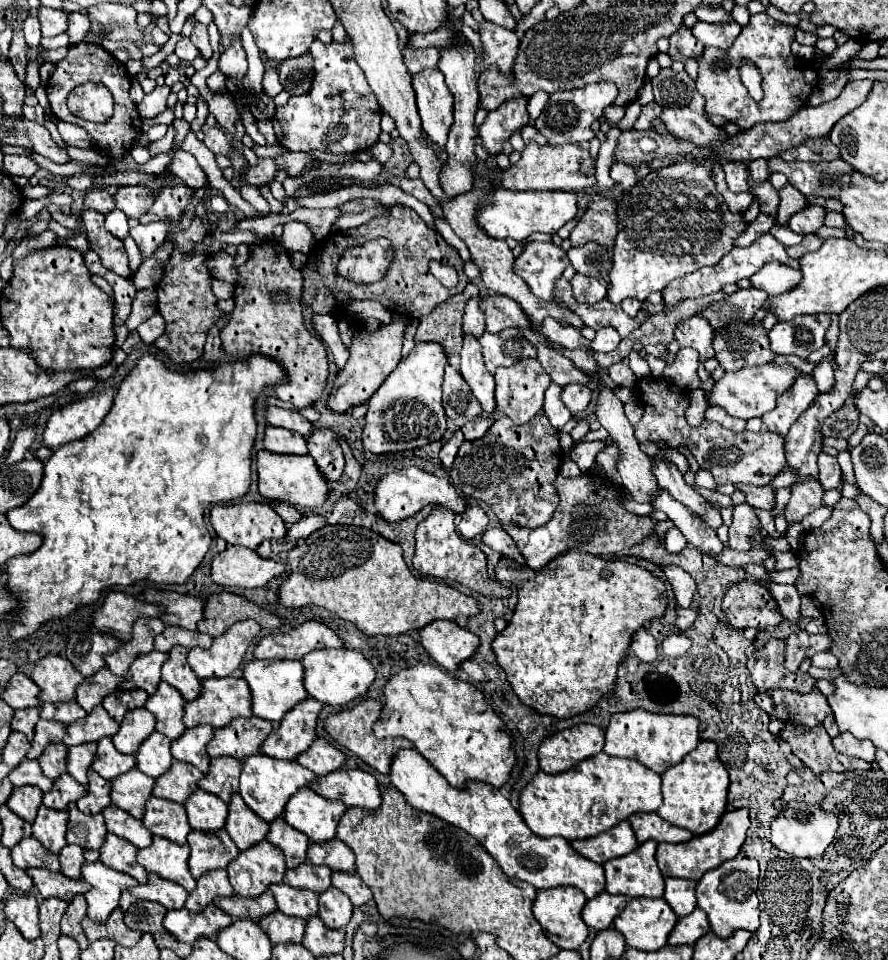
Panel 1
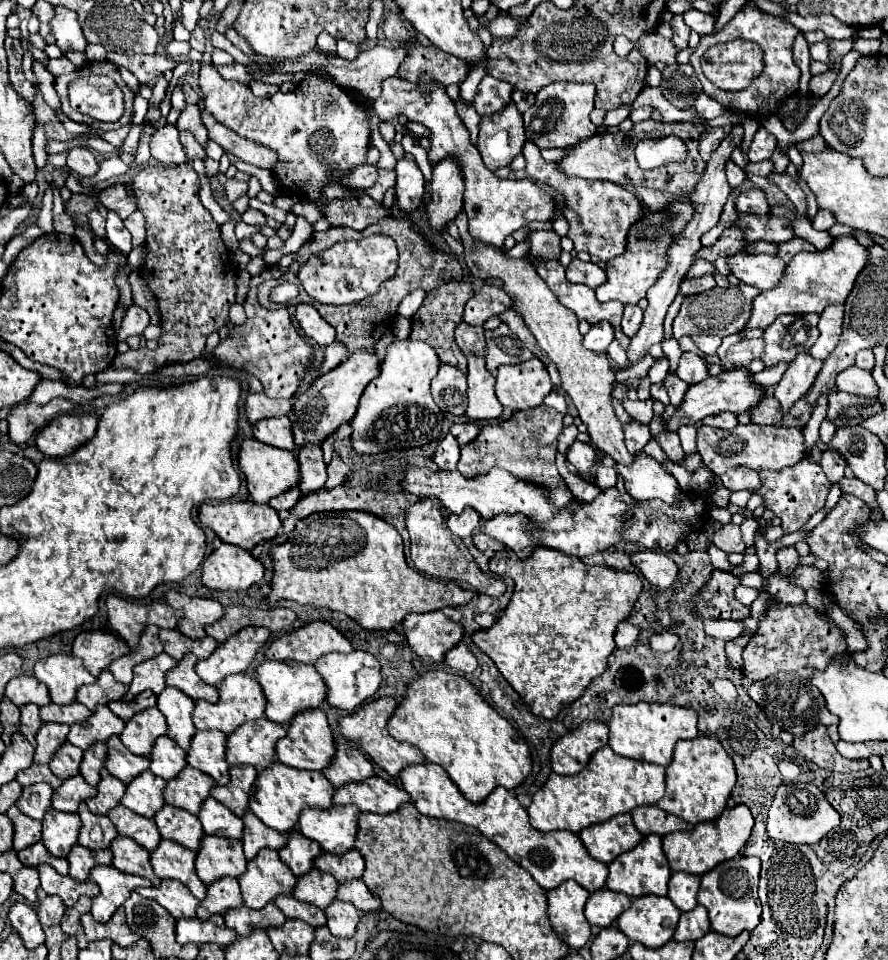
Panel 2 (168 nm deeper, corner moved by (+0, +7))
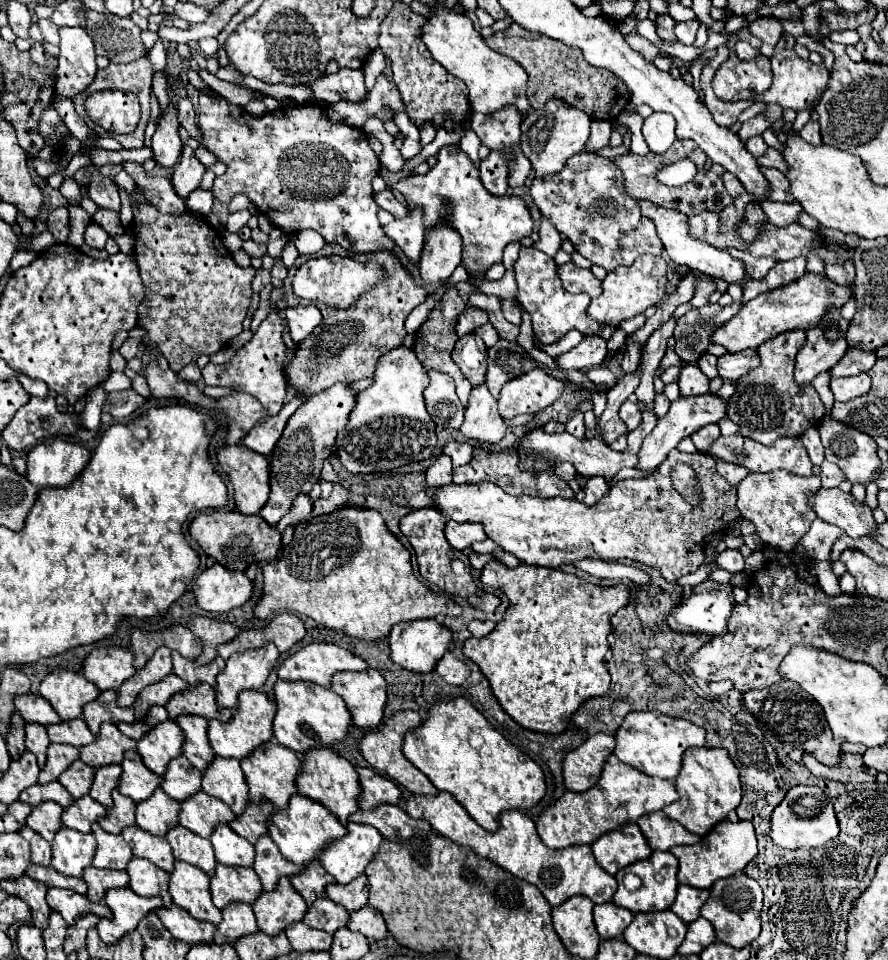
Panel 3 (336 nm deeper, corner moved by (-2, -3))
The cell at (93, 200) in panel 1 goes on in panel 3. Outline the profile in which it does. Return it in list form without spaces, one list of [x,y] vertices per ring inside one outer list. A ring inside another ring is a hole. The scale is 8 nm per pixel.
[[[56,208],[48,214],[48,230],[56,242],[66,242],[70,234],[70,218],[66,208]]]

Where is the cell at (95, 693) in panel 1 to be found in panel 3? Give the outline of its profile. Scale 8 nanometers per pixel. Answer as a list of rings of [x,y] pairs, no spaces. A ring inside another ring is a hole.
[[[104,690],[96,700],[88,702],[84,706],[84,720],[88,728],[98,734],[102,722],[134,722],[134,710],[132,708],[120,708],[116,704],[116,692]]]

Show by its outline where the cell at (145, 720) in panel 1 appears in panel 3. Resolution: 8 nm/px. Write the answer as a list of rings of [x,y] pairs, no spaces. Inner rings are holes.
[[[166,720],[164,724],[152,728],[152,732],[148,732],[148,736],[144,736],[136,744],[136,752],[152,772],[162,776],[166,772],[168,762],[180,756],[182,742],[184,742],[182,730],[176,728],[172,720]]]

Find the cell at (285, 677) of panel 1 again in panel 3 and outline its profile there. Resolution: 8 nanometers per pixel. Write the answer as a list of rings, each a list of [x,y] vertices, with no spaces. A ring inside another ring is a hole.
[[[278,680],[274,684],[276,716],[274,716],[274,736],[286,748],[302,754],[314,746],[328,746],[342,740],[352,724],[350,712],[344,700],[330,688],[320,688],[320,684],[304,684],[302,680]]]

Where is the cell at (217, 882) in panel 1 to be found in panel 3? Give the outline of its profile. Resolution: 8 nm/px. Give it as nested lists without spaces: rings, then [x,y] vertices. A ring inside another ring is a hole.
[[[232,904],[232,908],[224,908],[222,922],[216,926],[214,942],[234,942],[240,936],[258,932],[256,918],[250,904]]]

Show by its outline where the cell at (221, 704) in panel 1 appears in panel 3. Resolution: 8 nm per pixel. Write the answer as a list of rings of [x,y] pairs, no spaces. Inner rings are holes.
[[[244,690],[238,696],[238,706],[232,710],[232,718],[228,722],[210,720],[208,722],[208,740],[212,744],[212,750],[218,756],[226,758],[244,758],[252,752],[252,748],[260,746],[262,742],[268,742],[272,738],[272,718],[276,714],[276,702],[268,698],[260,690]]]

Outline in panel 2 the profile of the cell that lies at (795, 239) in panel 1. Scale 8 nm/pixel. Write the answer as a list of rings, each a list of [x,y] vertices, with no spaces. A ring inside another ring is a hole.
[[[746,190],[736,200],[738,210],[754,210],[754,214],[768,214],[770,204],[766,200],[766,194],[760,190]]]

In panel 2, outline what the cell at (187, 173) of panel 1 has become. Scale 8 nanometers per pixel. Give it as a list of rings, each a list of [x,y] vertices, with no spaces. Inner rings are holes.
[[[166,124],[152,134],[150,150],[152,150],[152,158],[166,166],[178,166],[188,162],[184,146],[178,140],[178,128],[172,124]]]

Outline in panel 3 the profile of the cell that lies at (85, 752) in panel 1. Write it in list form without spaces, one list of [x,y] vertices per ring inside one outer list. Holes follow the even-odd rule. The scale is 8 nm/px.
[[[110,764],[106,768],[96,770],[92,788],[90,788],[90,796],[94,800],[98,800],[104,808],[112,808],[112,790],[118,786],[118,778],[122,774],[122,768],[118,764]]]

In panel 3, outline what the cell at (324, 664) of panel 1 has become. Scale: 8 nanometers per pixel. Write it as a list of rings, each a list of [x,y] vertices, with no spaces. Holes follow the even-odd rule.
[[[368,668],[364,672],[336,672],[336,676],[332,676],[330,690],[334,690],[346,702],[346,708],[356,726],[376,728],[380,724],[382,710],[386,704],[386,680],[376,668]]]

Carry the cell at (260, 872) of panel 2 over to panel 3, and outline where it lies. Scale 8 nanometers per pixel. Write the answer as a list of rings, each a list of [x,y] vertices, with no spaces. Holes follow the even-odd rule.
[[[280,880],[276,892],[260,892],[260,900],[252,904],[258,928],[270,936],[284,932],[288,924],[302,920],[306,908],[304,898],[292,888],[290,880]]]

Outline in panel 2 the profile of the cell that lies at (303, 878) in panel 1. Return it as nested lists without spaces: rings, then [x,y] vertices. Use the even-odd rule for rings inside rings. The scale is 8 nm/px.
[[[310,870],[306,878],[298,878],[294,898],[324,910],[334,902],[336,890],[338,890],[338,882],[334,882],[334,878],[322,874],[320,870]]]

